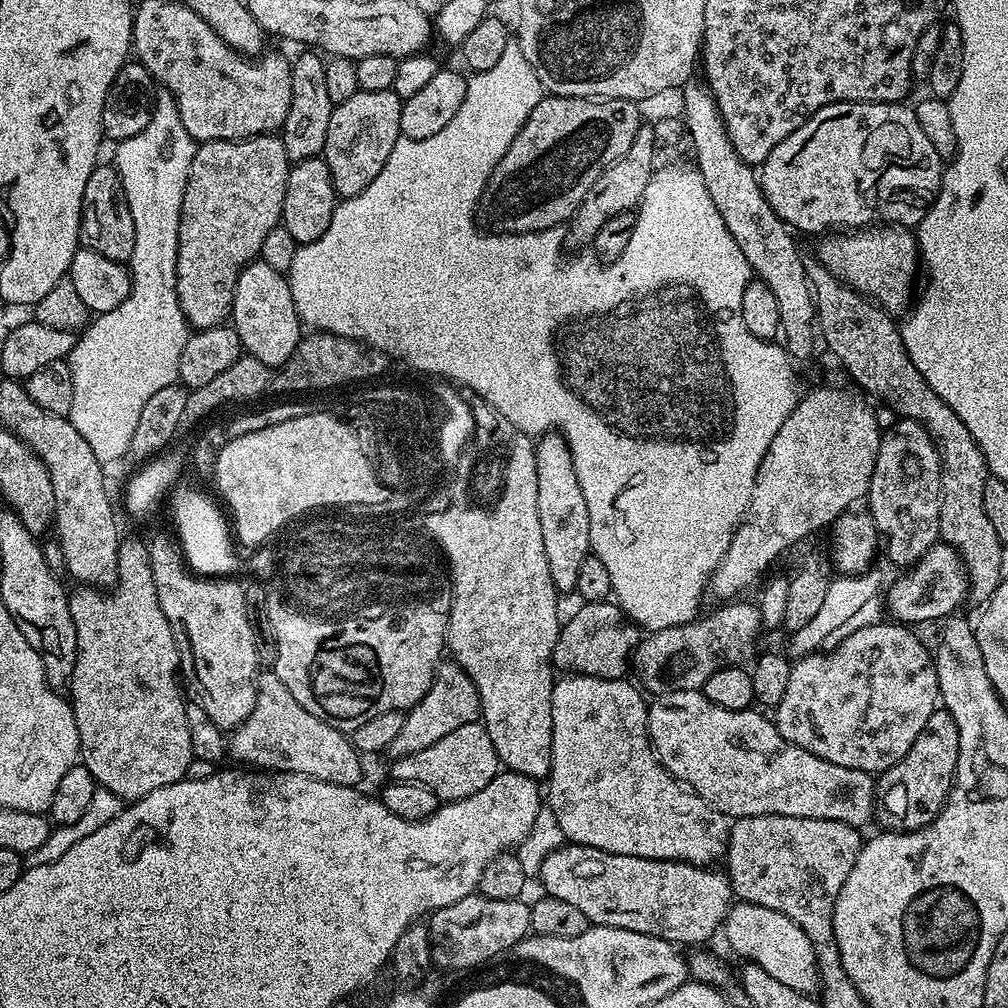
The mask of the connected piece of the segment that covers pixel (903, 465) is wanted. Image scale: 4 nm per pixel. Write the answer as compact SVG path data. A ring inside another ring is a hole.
M900 418L897 421L890 430L881 433L878 458L866 497L866 511L876 524L883 551L888 551L889 562L897 564L900 570L908 570L940 540L941 466L929 432L916 426L913 420Z

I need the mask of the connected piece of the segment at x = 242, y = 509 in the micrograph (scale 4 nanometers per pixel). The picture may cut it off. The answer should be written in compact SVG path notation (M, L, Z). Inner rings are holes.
M311 410L306 418L298 418L291 424L280 424L268 431L255 432L234 444L221 443L221 448L216 452L214 469L216 488L220 491L219 499L230 513L239 543L263 545L260 543L271 532L279 533L288 521L301 516L307 504L326 508L335 506L340 501L340 496L384 496L384 492L376 488L370 466L364 464L361 445L357 435L344 424L332 420L327 410Z

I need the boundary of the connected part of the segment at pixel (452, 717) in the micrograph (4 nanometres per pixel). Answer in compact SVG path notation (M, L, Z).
M442 662L436 667L436 676L432 679L430 690L415 706L409 708L402 730L394 742L390 742L387 750L389 757L405 756L406 754L418 754L418 750L426 750L426 746L434 746L438 738L446 738L458 726L475 724L481 719L480 699L474 682L455 662Z

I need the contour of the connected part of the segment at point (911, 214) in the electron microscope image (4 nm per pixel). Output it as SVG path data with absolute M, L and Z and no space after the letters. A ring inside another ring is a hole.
M840 100L837 104L822 106L822 110L815 112L806 123L798 126L798 130L794 130L794 134L782 138L782 142L778 142L778 146L774 146L770 150L770 154L758 168L760 185L764 191L766 202L770 202L770 206L776 211L778 218L782 218L784 223L797 233L820 232L819 234L824 234L829 230L859 230L865 226L875 225L877 223L876 215L879 214L880 208L886 207L891 200L900 199L900 212L890 213L887 223L892 226L919 225L920 219L928 213L928 209L931 208L933 202L936 201L936 196L940 193L942 161L938 150L934 150L932 143L927 140L922 126L918 126L915 111L909 105L907 108L906 105L907 103L904 102L870 104L863 100Z

